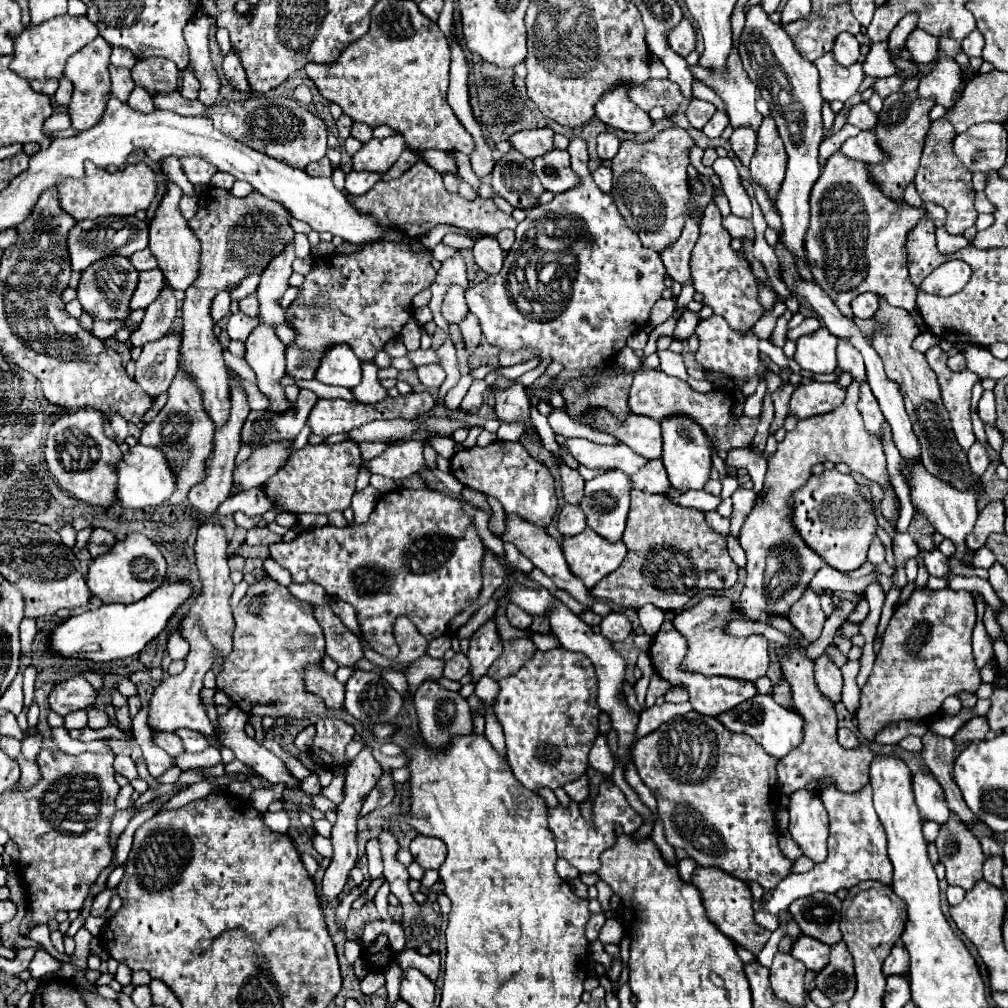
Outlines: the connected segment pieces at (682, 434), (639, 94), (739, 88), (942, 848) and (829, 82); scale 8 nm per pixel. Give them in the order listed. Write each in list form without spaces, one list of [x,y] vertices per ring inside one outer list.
[[[674,417],[674,419],[664,419],[662,437],[664,437],[662,461],[668,471],[670,487],[676,489],[678,493],[686,493],[690,489],[702,489],[710,479],[710,469],[712,469],[712,459],[710,459],[712,447],[708,443],[706,433],[700,427],[696,427],[694,421],[686,417]]]
[[[648,79],[640,87],[632,87],[628,97],[644,111],[650,111],[656,105],[664,107],[666,117],[674,117],[684,99],[680,87],[670,79]]]
[[[732,47],[728,55],[728,75],[712,75],[712,71],[704,71],[704,67],[700,67],[698,63],[690,65],[688,69],[698,81],[714,89],[724,99],[724,103],[728,105],[728,117],[732,127],[760,127],[762,115],[754,107],[758,87],[748,79],[738,49]]]
[[[950,815],[948,823],[940,825],[934,843],[940,863],[946,867],[948,885],[970,891],[974,883],[982,879],[982,863],[986,859],[976,835],[956,815]]]
[[[826,53],[820,59],[816,59],[814,65],[820,71],[820,93],[830,103],[832,101],[844,103],[846,99],[850,99],[864,79],[860,63],[852,67],[840,67],[840,63],[836,63],[832,53]]]

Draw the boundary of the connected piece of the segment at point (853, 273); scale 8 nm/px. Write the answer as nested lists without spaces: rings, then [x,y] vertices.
[[[840,151],[832,155],[832,163],[826,163],[814,183],[810,207],[812,217],[806,235],[808,265],[816,283],[824,287],[824,293],[830,295],[846,317],[854,317],[850,301],[864,291],[882,295],[894,307],[910,313],[916,311],[916,287],[908,277],[906,235],[920,219],[928,217],[924,207],[898,203],[884,195],[868,173],[868,165],[848,159]]]

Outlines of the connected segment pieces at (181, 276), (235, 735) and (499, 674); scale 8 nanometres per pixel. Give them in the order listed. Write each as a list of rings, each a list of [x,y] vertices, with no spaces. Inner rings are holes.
[[[168,181],[168,191],[162,199],[162,203],[158,205],[156,217],[150,221],[150,251],[158,261],[158,267],[162,269],[168,285],[172,289],[182,289],[186,291],[198,277],[200,271],[200,241],[196,239],[196,235],[190,231],[188,223],[184,221],[184,217],[180,215],[178,209],[178,201],[180,201],[180,193],[182,189],[174,183]]]
[[[232,707],[226,715],[220,715],[216,725],[220,743],[232,749],[236,759],[252,767],[266,781],[282,783],[286,789],[300,789],[300,781],[288,771],[288,767],[264,745],[256,743],[252,737],[246,735],[244,731],[246,723],[248,723],[248,713],[240,711],[240,707]]]
[[[528,637],[502,643],[504,643],[504,655],[500,655],[500,659],[496,659],[496,663],[492,663],[492,667],[488,669],[488,675],[496,681],[516,673],[524,665],[524,661],[528,661],[536,651],[536,645]]]

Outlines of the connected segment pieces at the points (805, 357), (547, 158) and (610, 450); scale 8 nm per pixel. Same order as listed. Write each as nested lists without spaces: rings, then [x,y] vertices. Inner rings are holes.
[[[826,329],[804,335],[796,341],[796,363],[812,373],[832,373],[836,369],[838,339]]]
[[[554,149],[542,157],[536,157],[534,173],[538,175],[544,189],[554,195],[564,193],[564,191],[576,187],[576,183],[580,183],[580,177],[570,167],[568,151]]]
[[[556,435],[558,445],[566,447],[566,451],[580,463],[590,469],[620,469],[628,475],[636,473],[642,465],[646,465],[646,459],[630,451],[626,445],[596,445],[588,439],[564,439],[562,435]]]

